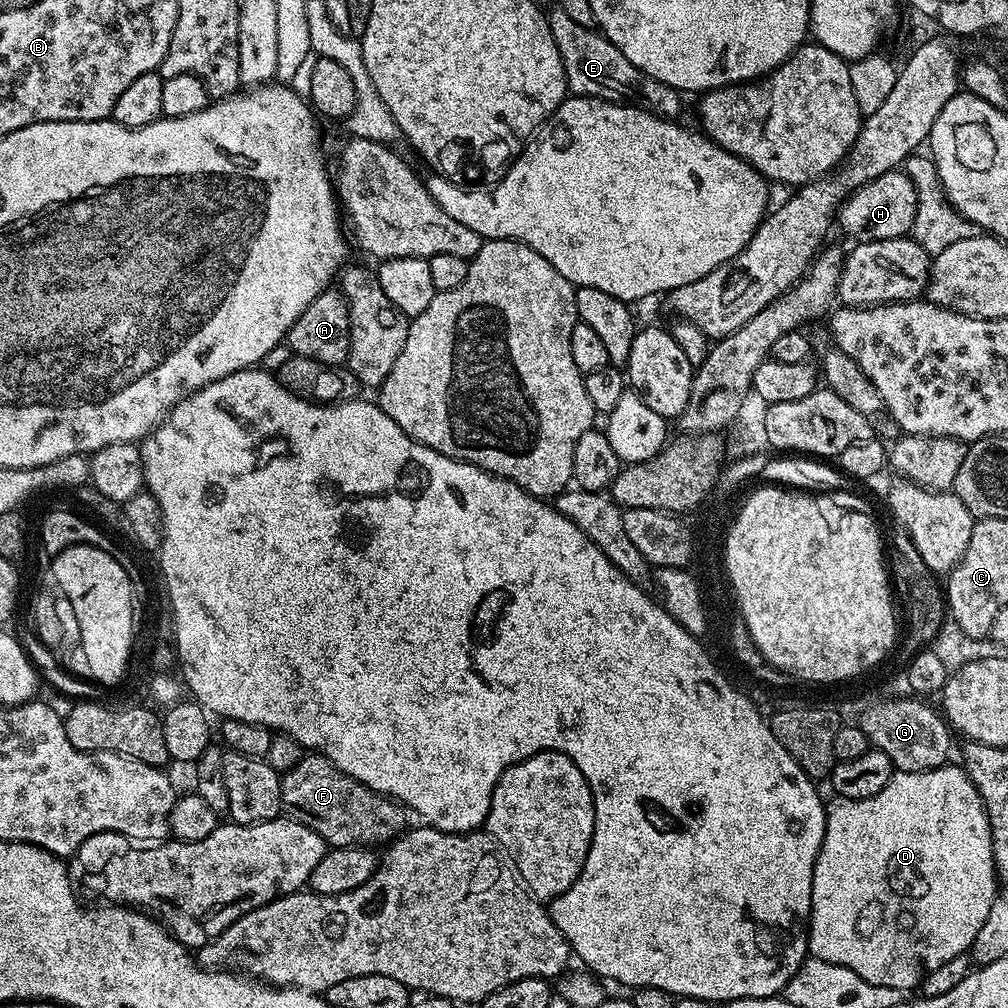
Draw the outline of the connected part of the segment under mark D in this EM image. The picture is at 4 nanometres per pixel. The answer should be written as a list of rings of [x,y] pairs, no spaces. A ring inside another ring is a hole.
[[[945,766],[925,772],[893,771],[890,782],[886,782],[886,786],[882,786],[882,790],[874,794],[874,798],[861,800],[836,798],[833,799],[833,804],[827,805],[826,830],[822,846],[818,850],[818,858],[814,862],[812,879],[812,914],[808,918],[808,951],[811,959],[846,966],[854,970],[858,978],[874,982],[874,986],[894,986],[907,990],[907,988],[919,989],[930,974],[930,970],[938,970],[938,966],[950,962],[950,958],[958,958],[971,949],[972,943],[978,938],[978,930],[982,930],[982,922],[986,922],[986,917],[990,914],[990,906],[994,906],[996,901],[998,877],[988,812],[967,771],[960,766],[952,767]]]

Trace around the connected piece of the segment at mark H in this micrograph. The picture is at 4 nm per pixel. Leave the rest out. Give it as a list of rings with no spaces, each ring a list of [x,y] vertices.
[[[893,170],[874,178],[870,183],[862,185],[851,193],[841,203],[838,209],[838,224],[844,227],[848,236],[853,236],[853,241],[863,242],[866,240],[889,240],[899,236],[908,236],[912,231],[912,223],[915,220],[916,190],[914,182],[904,170]]]

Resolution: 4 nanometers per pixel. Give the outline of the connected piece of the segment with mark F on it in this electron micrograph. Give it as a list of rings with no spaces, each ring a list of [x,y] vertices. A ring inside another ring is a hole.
[[[305,754],[289,772],[280,777],[280,799],[283,811],[302,826],[310,826],[333,848],[358,848],[387,845],[405,831],[405,809],[391,796],[362,786],[342,770],[335,768],[326,757]]]

